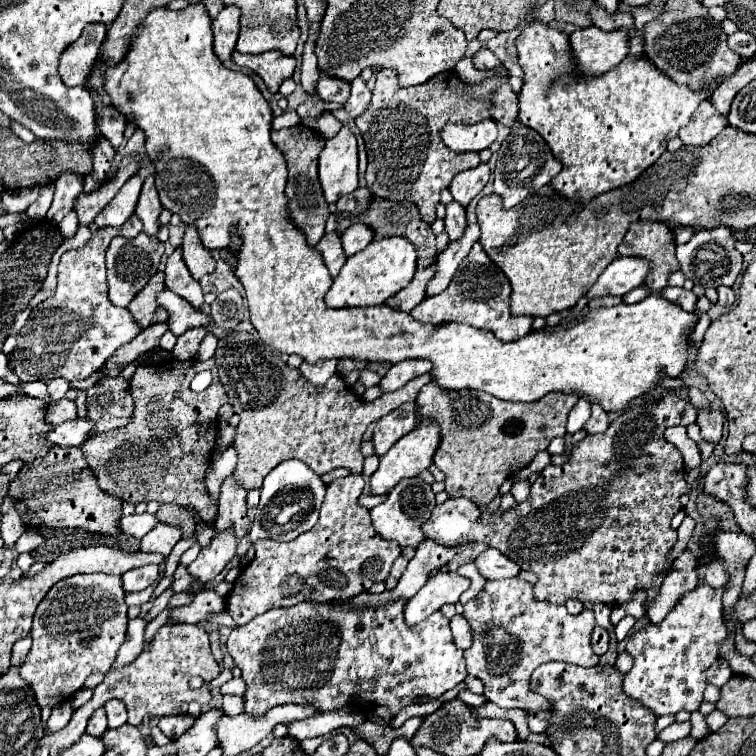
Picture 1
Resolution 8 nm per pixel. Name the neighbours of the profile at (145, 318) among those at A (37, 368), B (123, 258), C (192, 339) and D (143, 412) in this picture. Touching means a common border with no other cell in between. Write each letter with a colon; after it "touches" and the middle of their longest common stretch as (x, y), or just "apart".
A: touches (133, 317)
B: touches (142, 287)
C: apart
D: apart

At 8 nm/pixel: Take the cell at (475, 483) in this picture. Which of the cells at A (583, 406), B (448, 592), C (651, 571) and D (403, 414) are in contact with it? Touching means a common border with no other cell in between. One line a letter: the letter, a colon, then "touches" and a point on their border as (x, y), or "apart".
A: touches (568, 415)
B: apart
C: touches (460, 497)
D: touches (419, 409)

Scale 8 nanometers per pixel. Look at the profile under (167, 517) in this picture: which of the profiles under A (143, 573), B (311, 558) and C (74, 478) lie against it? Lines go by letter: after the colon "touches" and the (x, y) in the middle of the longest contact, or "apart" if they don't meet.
A: apart
B: apart
C: apart

